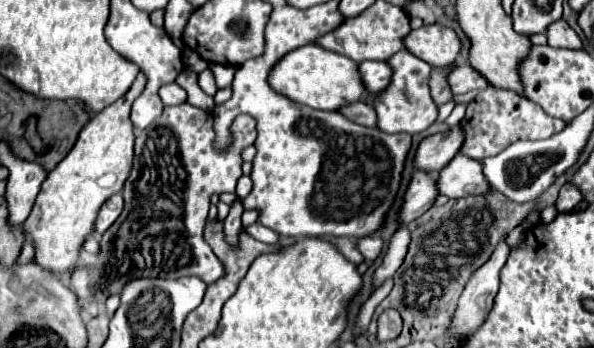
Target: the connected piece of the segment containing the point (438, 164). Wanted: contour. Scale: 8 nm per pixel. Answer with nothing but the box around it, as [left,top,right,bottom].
[413,127,461,173]

